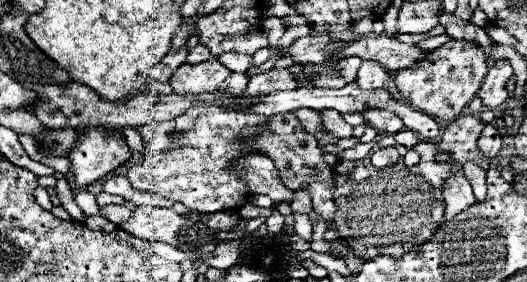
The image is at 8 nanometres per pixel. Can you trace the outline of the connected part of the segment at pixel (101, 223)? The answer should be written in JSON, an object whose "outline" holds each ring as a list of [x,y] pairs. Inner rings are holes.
{"outline":[[[87,217],[85,223],[93,229],[93,231],[115,231],[115,225],[111,221],[107,221],[105,217]]]}

